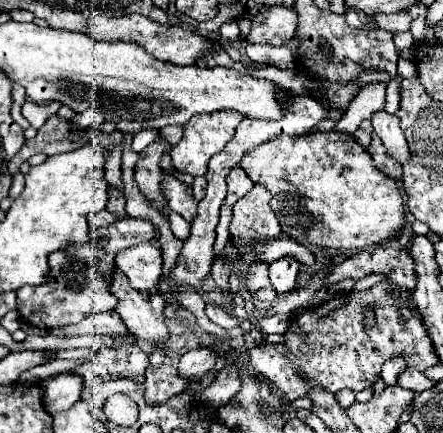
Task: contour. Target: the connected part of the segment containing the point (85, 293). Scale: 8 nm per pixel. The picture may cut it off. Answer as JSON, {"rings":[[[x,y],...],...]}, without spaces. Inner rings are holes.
{"rings":[[[127,216],[127,220],[117,220],[115,224],[107,226],[107,228],[99,228],[95,230],[95,240],[89,240],[87,244],[73,244],[73,246],[67,246],[59,252],[53,252],[49,256],[49,278],[47,278],[47,284],[39,284],[39,288],[35,286],[23,286],[19,288],[17,292],[17,310],[19,314],[23,316],[23,320],[31,326],[37,326],[37,328],[45,328],[45,330],[51,330],[51,328],[59,328],[59,326],[69,326],[69,324],[77,324],[81,322],[83,318],[95,314],[95,312],[109,312],[115,308],[115,304],[119,300],[115,300],[115,296],[111,296],[111,276],[113,276],[113,270],[115,270],[115,256],[117,252],[125,250],[125,248],[131,248],[131,246],[137,246],[141,242],[149,242],[155,238],[155,226],[149,222],[149,220],[131,220]]]}

